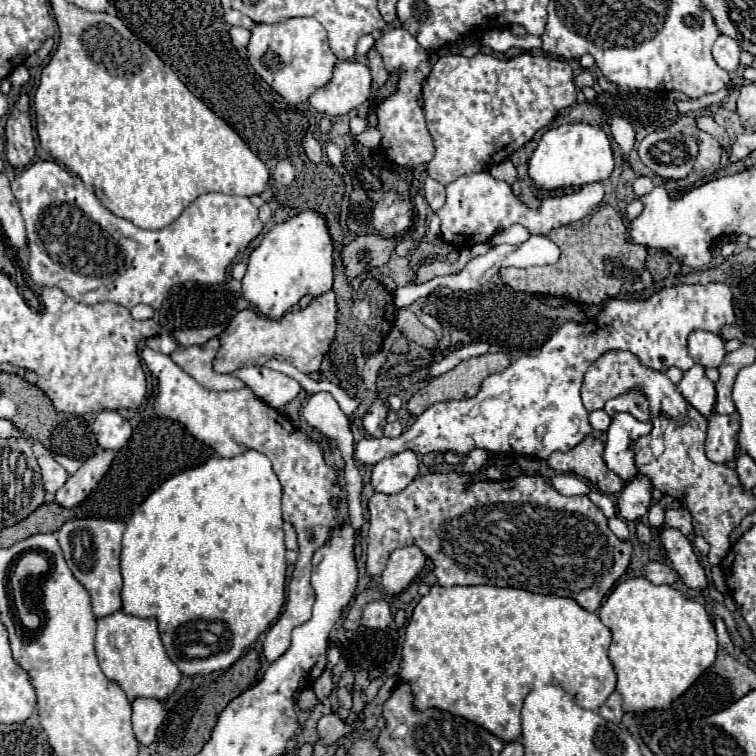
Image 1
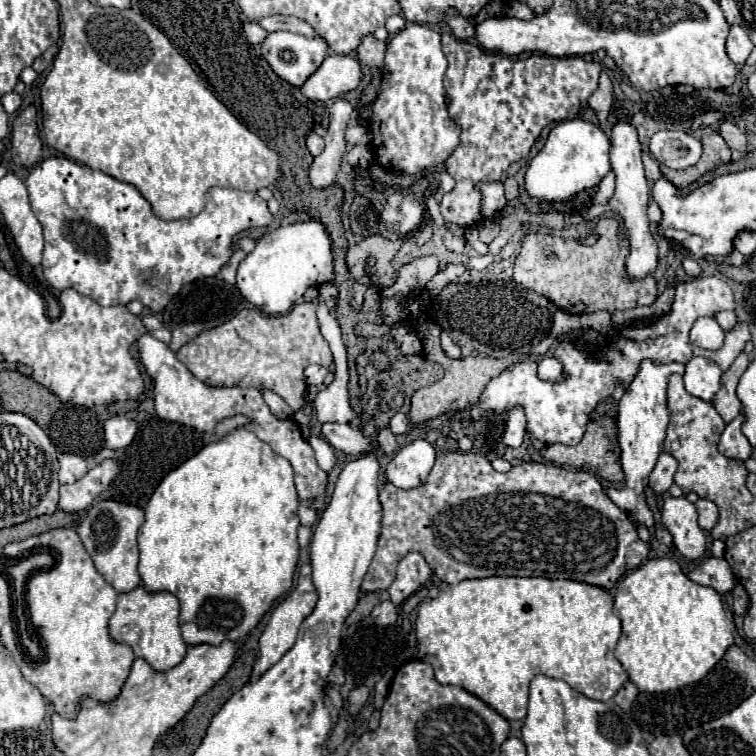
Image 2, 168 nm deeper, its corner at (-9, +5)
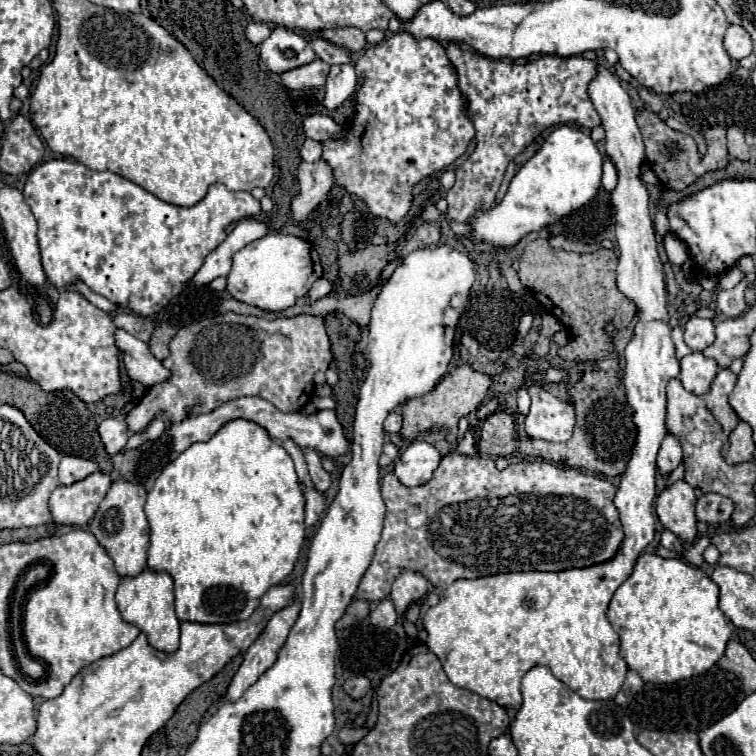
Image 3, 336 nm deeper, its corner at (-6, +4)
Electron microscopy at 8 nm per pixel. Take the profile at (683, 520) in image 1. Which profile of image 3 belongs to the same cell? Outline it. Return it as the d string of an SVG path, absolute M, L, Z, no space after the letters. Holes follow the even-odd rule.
M704 494L696 504L696 518L704 524L722 524L732 516L732 500L720 494Z

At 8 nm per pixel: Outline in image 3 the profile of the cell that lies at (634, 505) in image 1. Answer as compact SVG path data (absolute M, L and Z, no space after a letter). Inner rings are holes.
M666 434L666 438L662 440L660 452L658 452L658 472L662 476L670 474L678 464L682 462L682 448L680 448L680 440L672 434Z

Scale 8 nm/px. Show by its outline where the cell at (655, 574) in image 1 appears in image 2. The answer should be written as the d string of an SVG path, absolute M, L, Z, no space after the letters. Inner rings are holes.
M709 557L701 563L701 567L693 569L689 573L689 577L695 581L695 583L701 583L701 585L709 585L721 593L731 593L733 587L735 587L735 577L733 577L733 571L729 567L729 563L725 559L715 559L715 557Z

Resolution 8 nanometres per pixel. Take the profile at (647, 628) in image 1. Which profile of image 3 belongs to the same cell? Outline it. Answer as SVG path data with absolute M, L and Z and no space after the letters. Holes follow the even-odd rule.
M648 552L638 558L632 576L614 592L606 616L620 634L620 656L626 660L628 668L636 670L644 682L652 684L676 684L706 672L722 658L732 634L728 618L718 608L718 586L700 568L694 568L680 558L664 560Z

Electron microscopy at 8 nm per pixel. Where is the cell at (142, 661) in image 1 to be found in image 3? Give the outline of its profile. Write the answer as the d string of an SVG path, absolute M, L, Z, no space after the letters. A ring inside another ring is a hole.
M146 568L142 574L134 578L122 578L116 592L116 604L122 620L128 624L134 624L142 634L146 634L148 644L154 650L160 650L166 654L176 650L176 646L180 644L180 622L176 618L172 578L168 574L156 574Z

